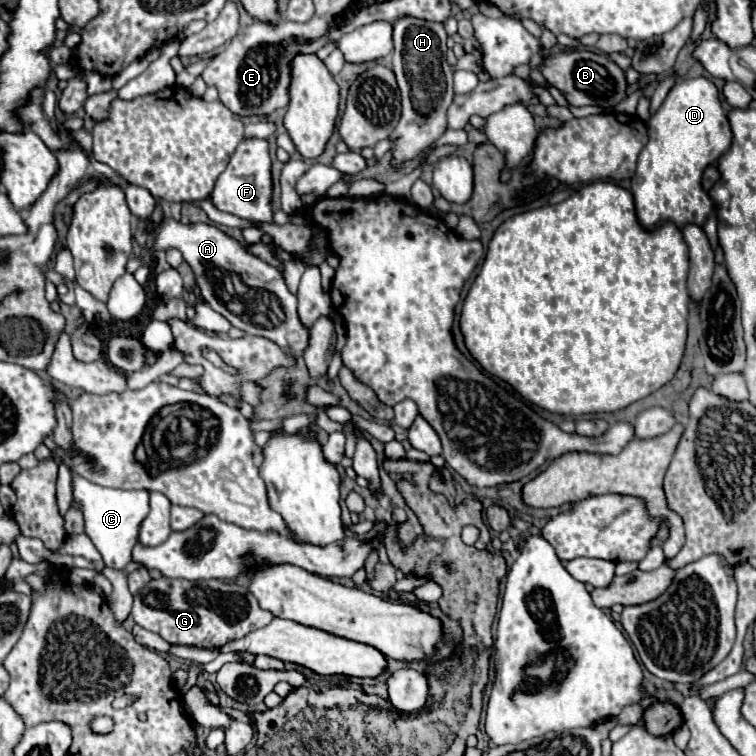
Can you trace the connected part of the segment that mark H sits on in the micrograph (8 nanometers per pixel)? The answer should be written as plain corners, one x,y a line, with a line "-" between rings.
398,18
398,22
392,22
392,28
394,74
402,92
402,118
390,138
394,140
394,164
402,164
426,150
446,130
446,110
454,98
454,72
444,56
448,52
448,34
442,22

